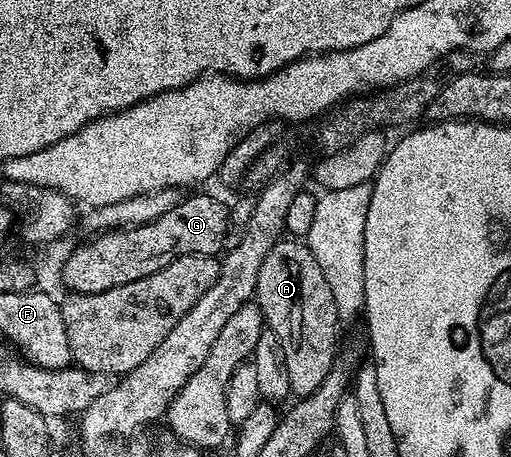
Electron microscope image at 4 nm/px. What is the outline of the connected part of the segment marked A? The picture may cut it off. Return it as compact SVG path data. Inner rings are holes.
M282 240L267 252L267 260L263 260L263 268L259 268L255 304L263 312L266 327L282 342L292 393L314 394L319 384L327 380L338 356L339 319L323 268L315 264L315 256L311 256L304 241Z

